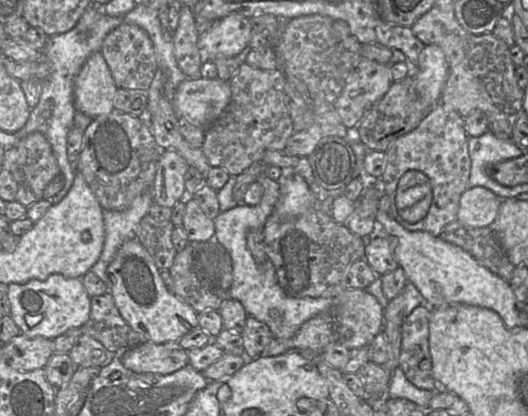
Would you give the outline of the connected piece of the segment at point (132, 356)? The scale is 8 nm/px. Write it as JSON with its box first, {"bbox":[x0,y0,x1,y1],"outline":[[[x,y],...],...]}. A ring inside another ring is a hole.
{"bbox":[121,341,189,375],"outline":[[[143,341],[122,352],[121,362],[124,367],[136,373],[166,375],[188,365],[189,358],[179,342],[157,344]]]}

